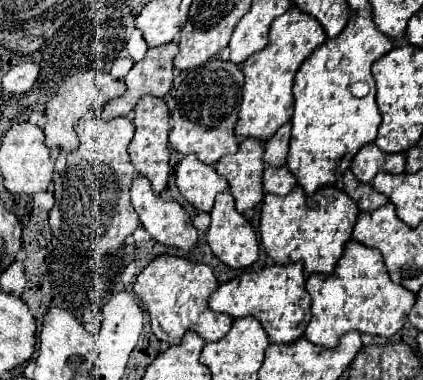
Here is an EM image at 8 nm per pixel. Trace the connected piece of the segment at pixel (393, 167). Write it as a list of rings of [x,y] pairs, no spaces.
[[[367,144],[363,150],[357,152],[355,160],[351,162],[351,172],[357,180],[371,184],[377,172],[389,174],[403,174],[405,172],[405,154],[385,154],[375,144]]]

